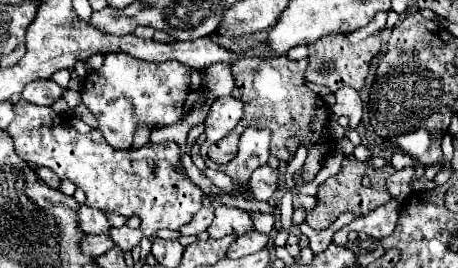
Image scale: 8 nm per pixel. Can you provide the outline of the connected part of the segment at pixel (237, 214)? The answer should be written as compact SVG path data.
M218 206L214 210L216 218L208 228L210 238L222 238L226 234L236 234L242 236L246 232L252 230L252 218L248 216L248 212L240 210L240 208L226 208L226 206Z

